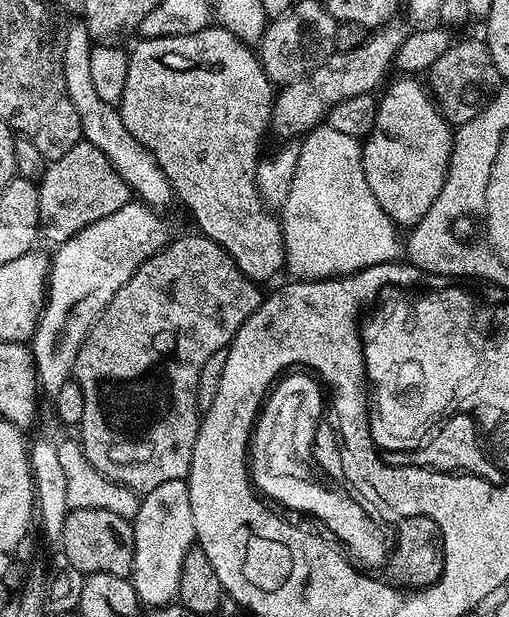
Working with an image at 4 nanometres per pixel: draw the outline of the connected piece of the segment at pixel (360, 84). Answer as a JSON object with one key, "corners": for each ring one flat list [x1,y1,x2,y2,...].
{"corners":[[390,22,382,28,370,31,365,41,355,46,355,50,334,51,333,55,327,58,327,62,320,64,308,76,284,85,276,93,273,102,272,131,285,136,281,138,300,137,322,123,339,102,376,93,386,83,385,71,394,67,397,51,410,33,408,27,404,28,397,23]]}

